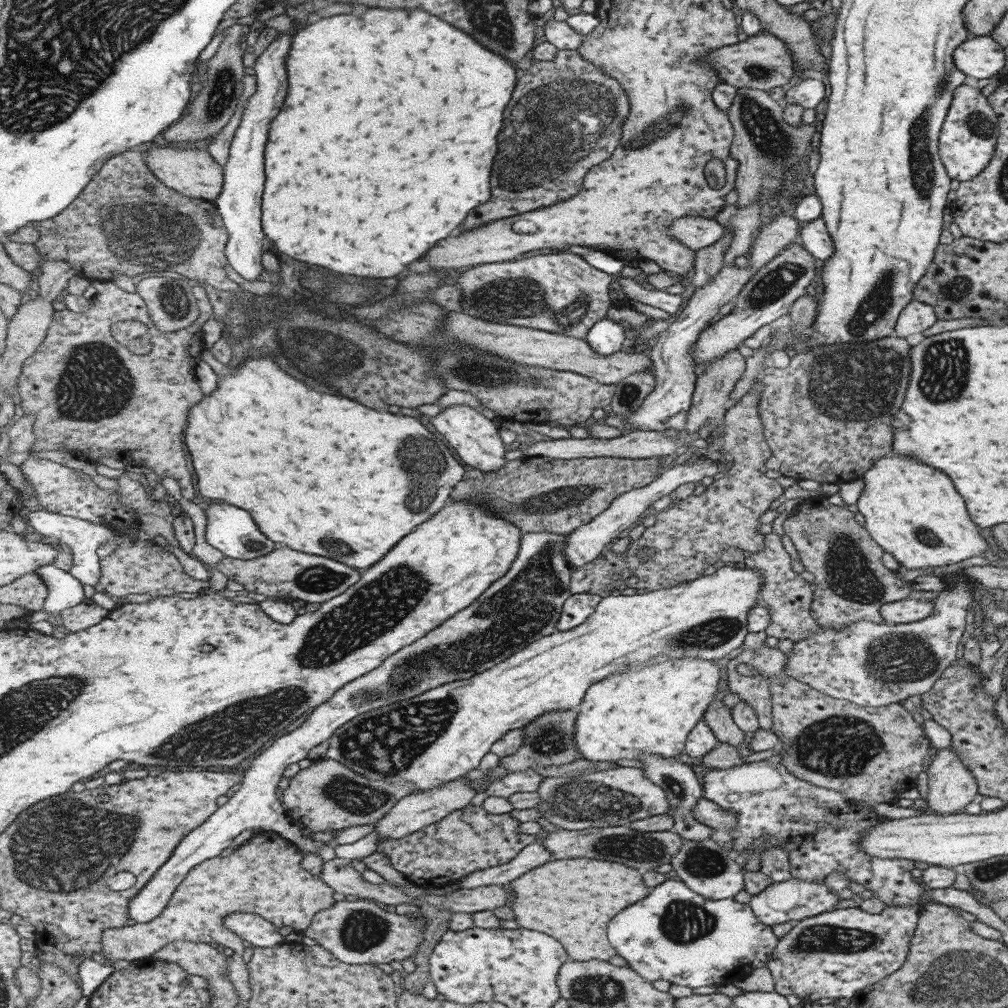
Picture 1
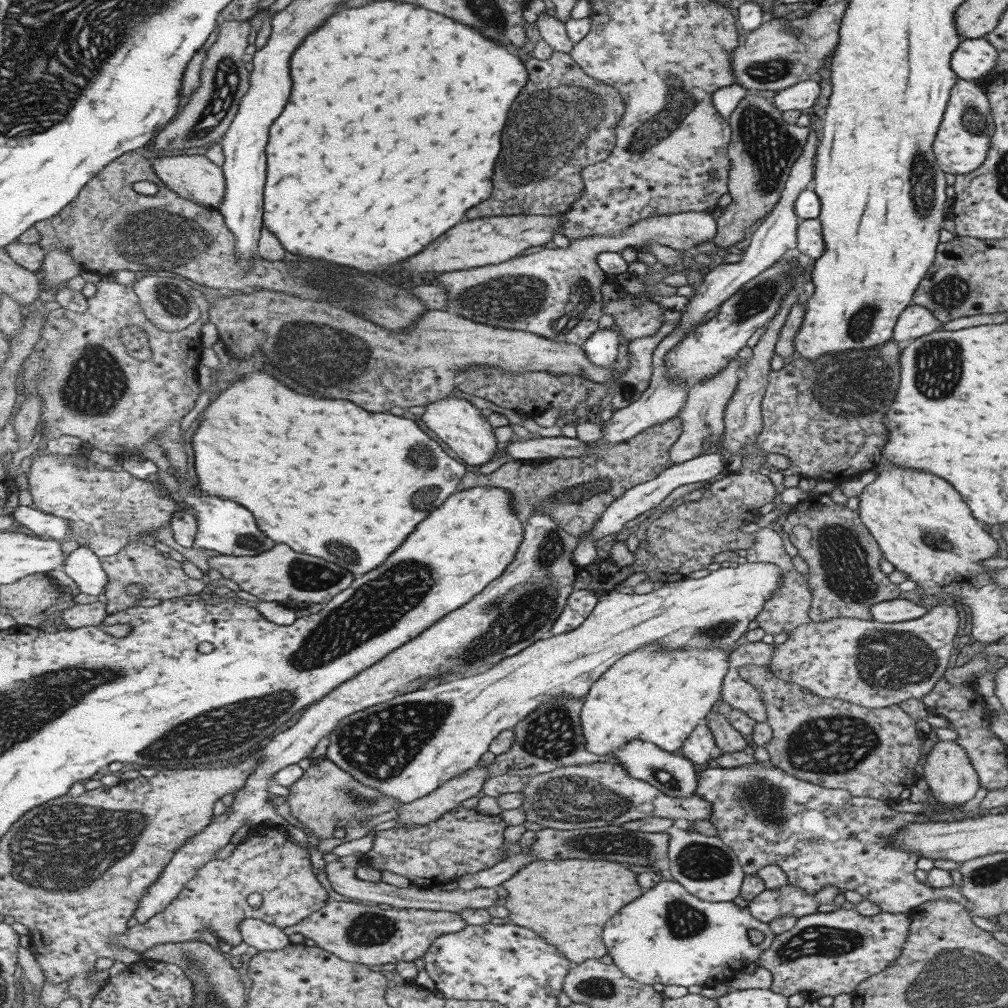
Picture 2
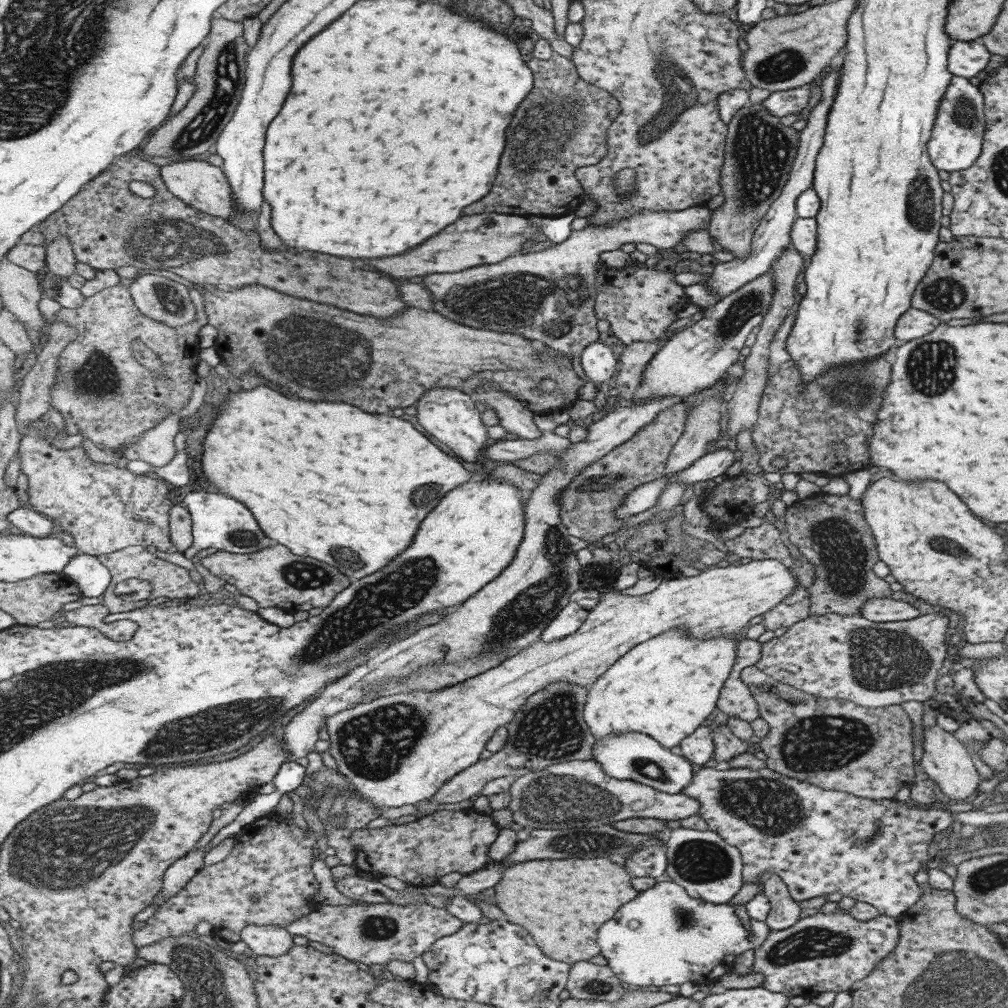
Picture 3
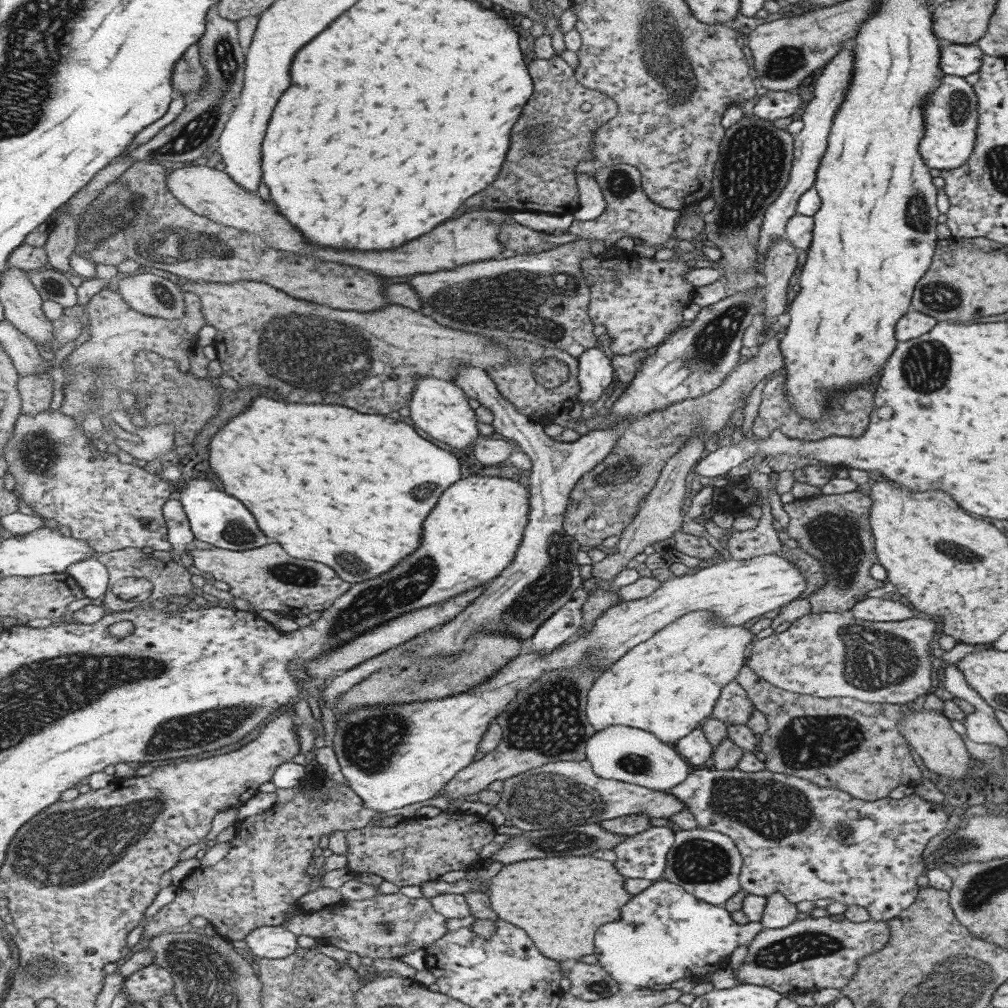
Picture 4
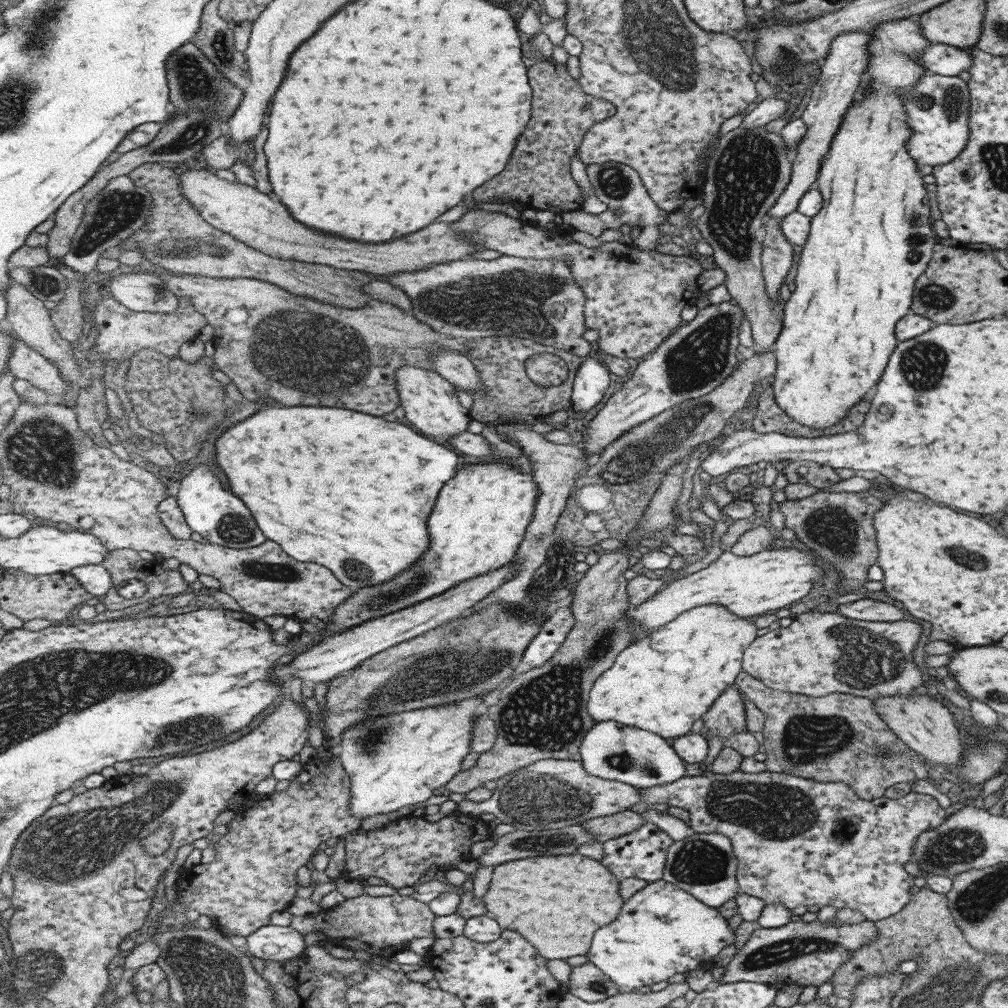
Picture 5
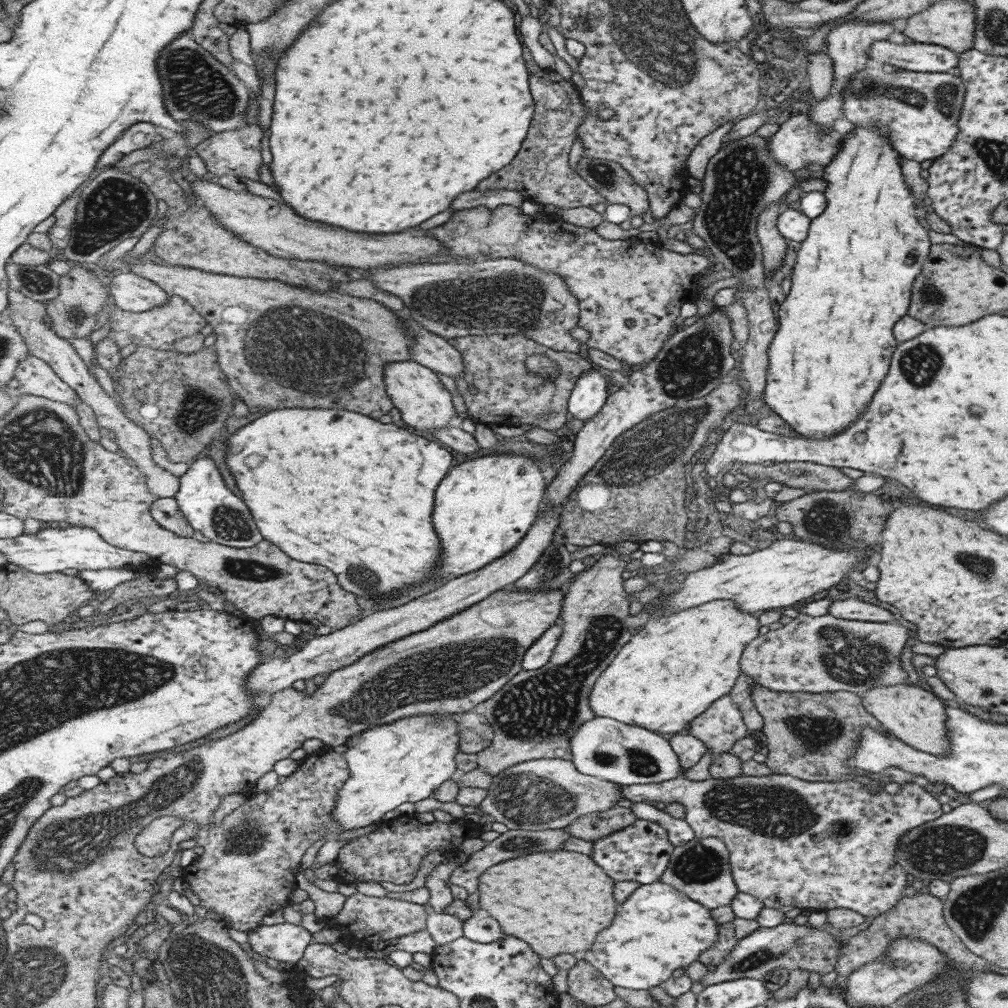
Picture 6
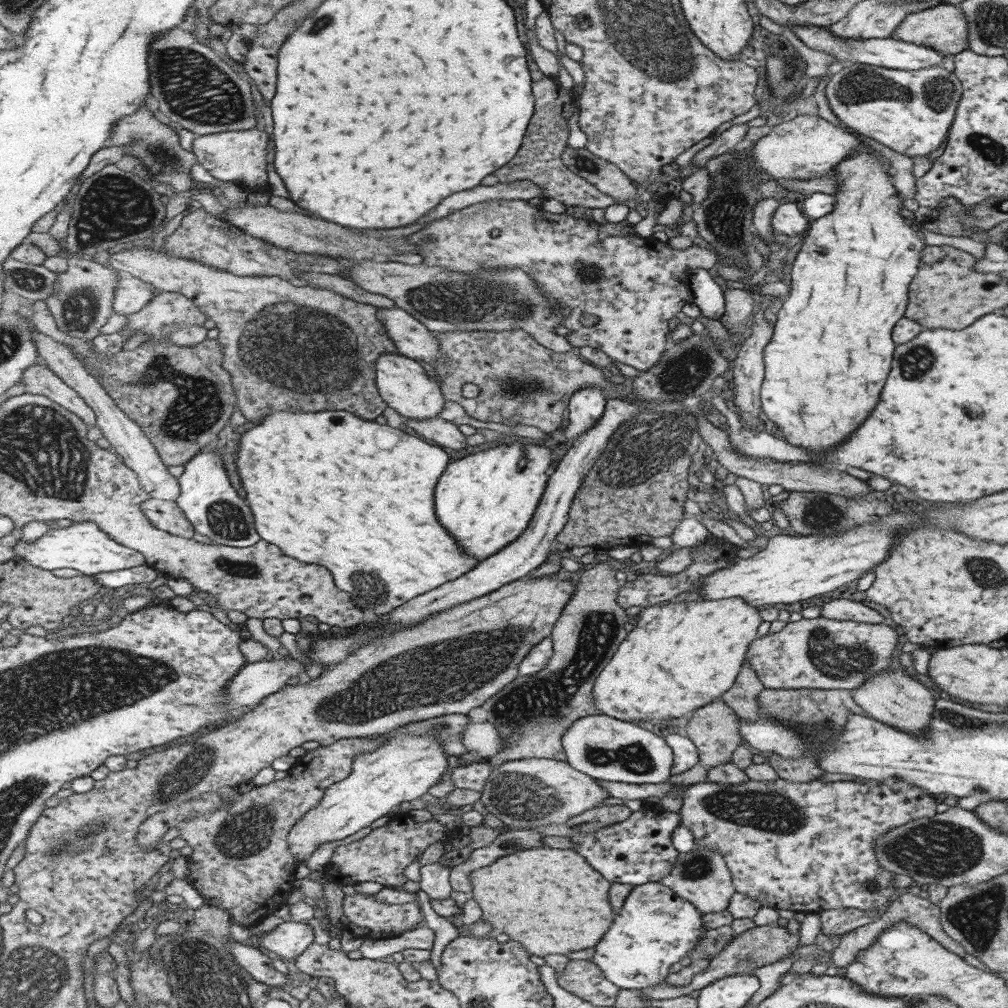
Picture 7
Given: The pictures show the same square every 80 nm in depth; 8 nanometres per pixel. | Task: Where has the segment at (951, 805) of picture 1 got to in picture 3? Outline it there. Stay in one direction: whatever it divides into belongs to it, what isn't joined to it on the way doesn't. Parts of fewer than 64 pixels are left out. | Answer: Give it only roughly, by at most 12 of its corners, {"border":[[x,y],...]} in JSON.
{"border":[[921,726],[919,764],[944,801],[967,798],[980,776],[963,742]]}

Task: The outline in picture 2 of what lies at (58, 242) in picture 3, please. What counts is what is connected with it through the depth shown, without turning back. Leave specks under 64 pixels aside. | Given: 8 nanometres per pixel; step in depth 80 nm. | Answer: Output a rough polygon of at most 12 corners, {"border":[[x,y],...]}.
{"border":[[49,251],[43,289],[55,290],[81,275],[69,252]]}

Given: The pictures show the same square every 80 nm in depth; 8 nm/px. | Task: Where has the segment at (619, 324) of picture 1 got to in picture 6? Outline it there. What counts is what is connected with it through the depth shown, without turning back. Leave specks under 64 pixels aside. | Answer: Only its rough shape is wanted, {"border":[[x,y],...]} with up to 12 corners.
{"border":[[596,365],[577,381],[570,414],[583,423],[601,412],[612,392]]}

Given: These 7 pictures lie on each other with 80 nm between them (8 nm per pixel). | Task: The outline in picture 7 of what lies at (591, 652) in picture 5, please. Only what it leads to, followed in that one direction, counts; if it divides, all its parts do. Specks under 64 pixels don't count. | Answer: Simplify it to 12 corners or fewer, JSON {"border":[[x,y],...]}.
{"border":[[619,561],[581,571],[547,668],[482,706],[495,768],[568,760],[599,714],[598,676],[627,640]]}

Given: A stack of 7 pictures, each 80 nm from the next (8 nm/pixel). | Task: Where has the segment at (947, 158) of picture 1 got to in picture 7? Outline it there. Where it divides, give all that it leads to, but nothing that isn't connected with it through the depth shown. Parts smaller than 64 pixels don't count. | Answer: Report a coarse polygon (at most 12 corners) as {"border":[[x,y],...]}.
{"border":[[843,63],[841,124],[910,158],[948,136],[962,93],[939,65]]}

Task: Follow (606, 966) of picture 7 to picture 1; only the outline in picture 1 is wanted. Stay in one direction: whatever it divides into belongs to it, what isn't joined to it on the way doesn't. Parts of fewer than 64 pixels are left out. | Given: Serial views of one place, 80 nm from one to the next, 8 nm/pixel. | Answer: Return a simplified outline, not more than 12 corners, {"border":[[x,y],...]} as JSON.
{"border":[[673,879],[611,920],[645,980],[691,989],[766,967],[750,906]]}

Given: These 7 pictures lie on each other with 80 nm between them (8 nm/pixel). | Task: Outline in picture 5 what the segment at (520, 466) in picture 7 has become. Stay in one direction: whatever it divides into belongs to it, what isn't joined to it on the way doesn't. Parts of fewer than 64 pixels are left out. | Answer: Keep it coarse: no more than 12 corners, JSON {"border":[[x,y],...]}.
{"border":[[459,469],[431,514],[435,544],[391,584],[341,604],[325,637],[431,600],[518,556],[535,477]]}

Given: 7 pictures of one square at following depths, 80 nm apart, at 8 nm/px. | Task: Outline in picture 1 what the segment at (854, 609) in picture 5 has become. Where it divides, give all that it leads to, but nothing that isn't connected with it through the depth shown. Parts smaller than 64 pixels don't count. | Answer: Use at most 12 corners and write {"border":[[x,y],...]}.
{"border":[[903,599],[877,611],[885,623],[909,624],[931,616],[934,602]]}

